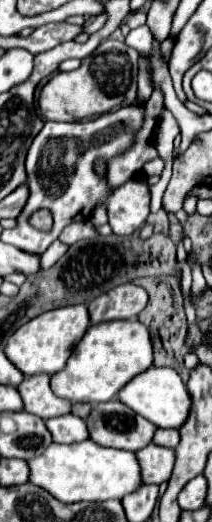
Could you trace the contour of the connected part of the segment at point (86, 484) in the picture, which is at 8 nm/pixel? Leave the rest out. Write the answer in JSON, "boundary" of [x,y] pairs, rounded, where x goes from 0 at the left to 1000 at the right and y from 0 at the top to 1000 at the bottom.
{"boundary":[[[392,843],[363,851],[241,851],[193,874],[137,885],[146,912],[137,923],[222,939],[269,958],[335,962],[486,962],[571,958],[580,950],[637,943],[665,923],[656,881],[627,866],[524,862],[448,851],[439,843]]]}

